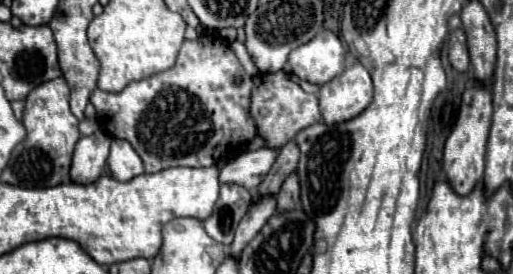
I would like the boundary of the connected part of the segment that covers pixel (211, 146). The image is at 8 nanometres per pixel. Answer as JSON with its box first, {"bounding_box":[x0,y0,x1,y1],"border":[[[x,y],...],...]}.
{"bounding_box":[90,36,258,172],"border":[[[200,36],[182,44],[178,60],[170,70],[130,82],[118,94],[94,90],[90,102],[98,112],[98,124],[114,138],[128,140],[142,156],[146,172],[160,172],[170,166],[212,166],[218,162],[218,152],[222,158],[228,150],[250,142],[258,134],[256,120],[250,116],[250,92],[252,78],[246,76],[230,44],[218,36]]]}

